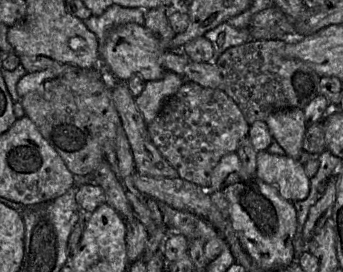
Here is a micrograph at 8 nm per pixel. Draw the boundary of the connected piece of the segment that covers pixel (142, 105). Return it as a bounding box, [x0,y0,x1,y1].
[135,71,185,124]

